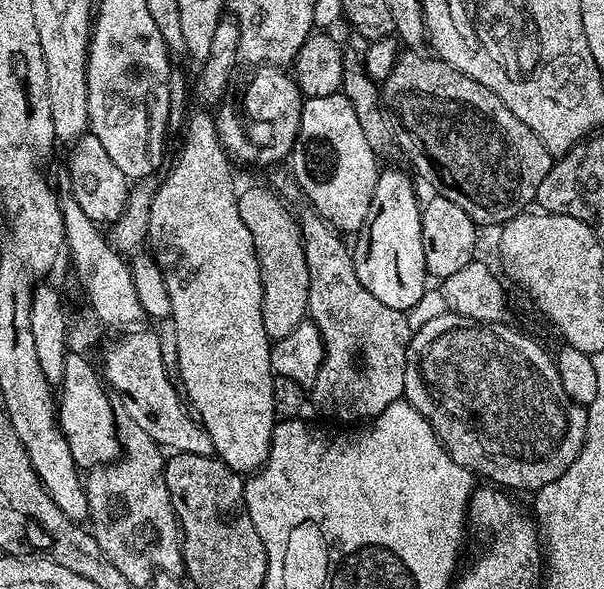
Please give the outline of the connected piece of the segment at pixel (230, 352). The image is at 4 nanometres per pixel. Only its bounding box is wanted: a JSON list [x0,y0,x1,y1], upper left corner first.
[147,112,277,472]

